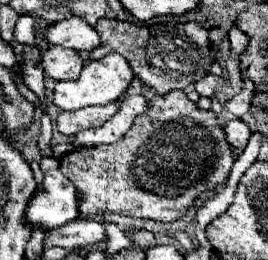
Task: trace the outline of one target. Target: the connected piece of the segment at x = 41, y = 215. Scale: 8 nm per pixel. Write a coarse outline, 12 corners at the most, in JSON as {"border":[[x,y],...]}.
{"border":[[42,158],[44,190],[26,208],[32,228],[78,218],[76,190],[56,158]]}

